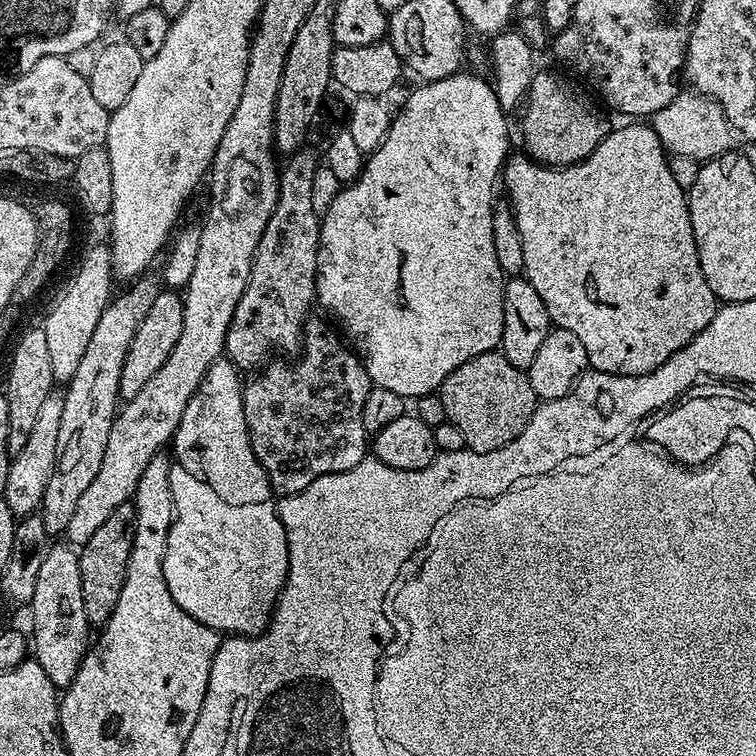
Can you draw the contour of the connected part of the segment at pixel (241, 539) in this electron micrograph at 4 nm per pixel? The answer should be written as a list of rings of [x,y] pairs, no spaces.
[[[177,464],[169,467],[166,490],[171,509],[174,508],[163,550],[162,572],[167,592],[180,609],[222,634],[260,635],[268,626],[288,577],[289,548],[275,505],[271,501],[228,503],[203,479]]]

